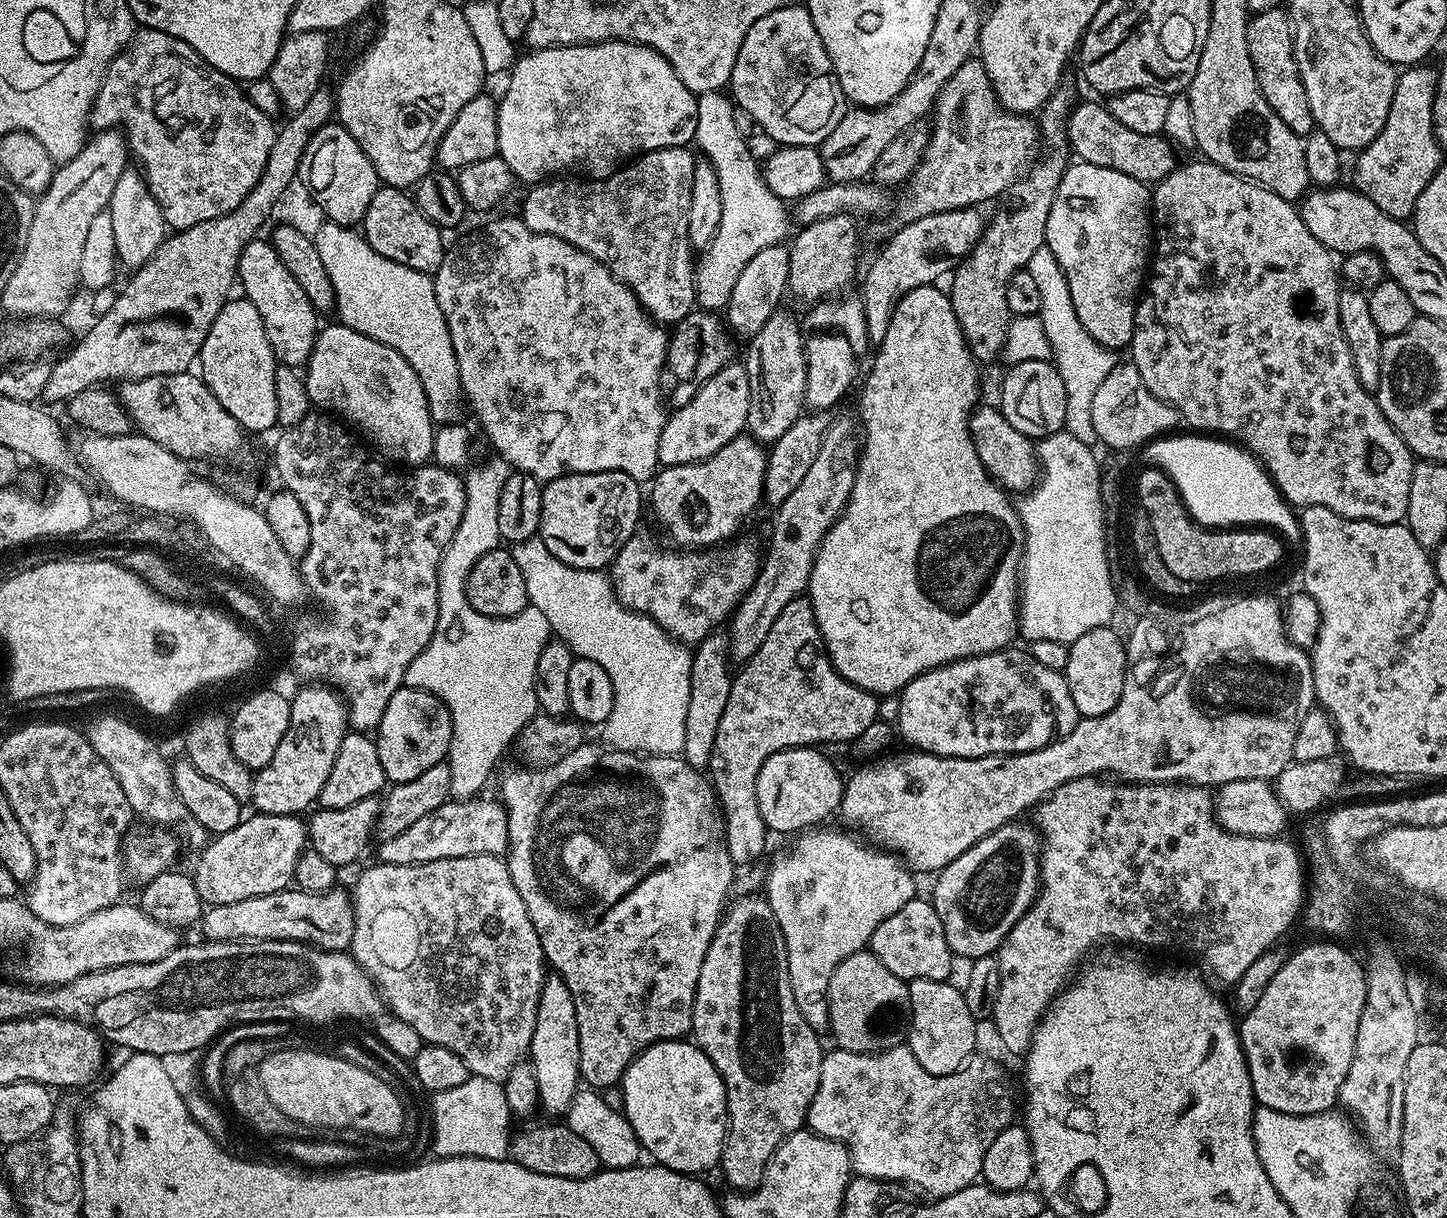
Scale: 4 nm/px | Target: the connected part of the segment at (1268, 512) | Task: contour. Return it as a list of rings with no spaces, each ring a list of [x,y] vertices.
[[[1204,434],[1176,435],[1151,441],[1143,452],[1149,465],[1171,476],[1189,516],[1196,523],[1216,530],[1225,526],[1267,526],[1285,541],[1301,539],[1297,513],[1289,507],[1271,476],[1251,452],[1224,438],[1209,438]]]

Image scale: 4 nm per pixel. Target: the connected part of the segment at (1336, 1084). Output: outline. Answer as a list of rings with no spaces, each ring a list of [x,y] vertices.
[[[1324,942],[1328,944],[1308,944],[1305,948],[1300,948],[1297,952],[1293,951],[1288,957],[1288,961],[1277,971],[1270,984],[1263,991],[1262,998],[1258,1004],[1254,1006],[1254,1010],[1250,1010],[1242,1016],[1238,1024],[1240,1034],[1240,1045],[1244,1051],[1244,1058],[1248,1073],[1250,1074],[1250,1082],[1252,1083],[1252,1095],[1256,1097],[1259,1107],[1269,1108],[1270,1110],[1278,1110],[1287,1116],[1309,1116],[1310,1114],[1318,1114],[1319,1112],[1327,1112],[1337,1107],[1340,1099],[1340,1091],[1342,1090],[1342,1082],[1346,1082],[1346,1074],[1350,1070],[1350,1062],[1354,1062],[1354,1042],[1358,1038],[1358,1021],[1362,1019],[1362,1006],[1366,1006],[1366,980],[1364,973],[1365,965],[1360,964],[1343,948],[1340,942]]]

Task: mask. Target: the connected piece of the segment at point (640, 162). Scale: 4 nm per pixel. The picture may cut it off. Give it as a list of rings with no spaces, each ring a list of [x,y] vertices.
[[[687,147],[663,148],[637,155],[633,164],[617,167],[605,180],[552,178],[529,187],[524,200],[523,222],[530,230],[562,238],[602,262],[636,295],[644,311],[657,324],[675,326],[693,312],[696,304],[694,249],[688,243],[688,219],[697,157],[688,151]]]

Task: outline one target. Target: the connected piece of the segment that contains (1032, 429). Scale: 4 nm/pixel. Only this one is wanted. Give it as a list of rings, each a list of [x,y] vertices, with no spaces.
[[[1047,360],[1038,362],[1018,362],[1007,369],[1009,372],[1004,376],[1004,385],[1000,388],[1000,401],[998,407],[1006,422],[1014,426],[1022,434],[1026,434],[1028,439],[1033,442],[1039,442],[1045,436],[1055,432],[1065,431],[1064,423],[1066,422],[1066,389],[1063,386],[1062,378],[1056,365]]]

